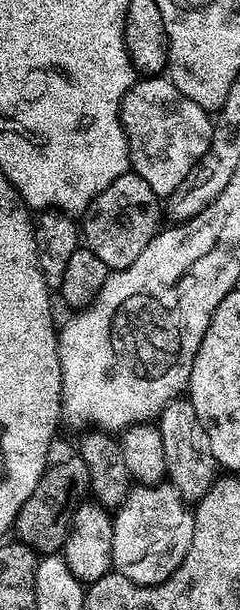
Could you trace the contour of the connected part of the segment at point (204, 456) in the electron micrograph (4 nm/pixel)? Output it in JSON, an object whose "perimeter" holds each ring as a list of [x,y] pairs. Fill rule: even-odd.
{"perimeter":[[[186,397],[172,400],[158,415],[156,423],[162,434],[162,447],[165,448],[169,484],[175,486],[181,497],[188,503],[195,503],[204,497],[218,473],[216,460],[210,452],[209,439],[202,430],[192,401]]]}

